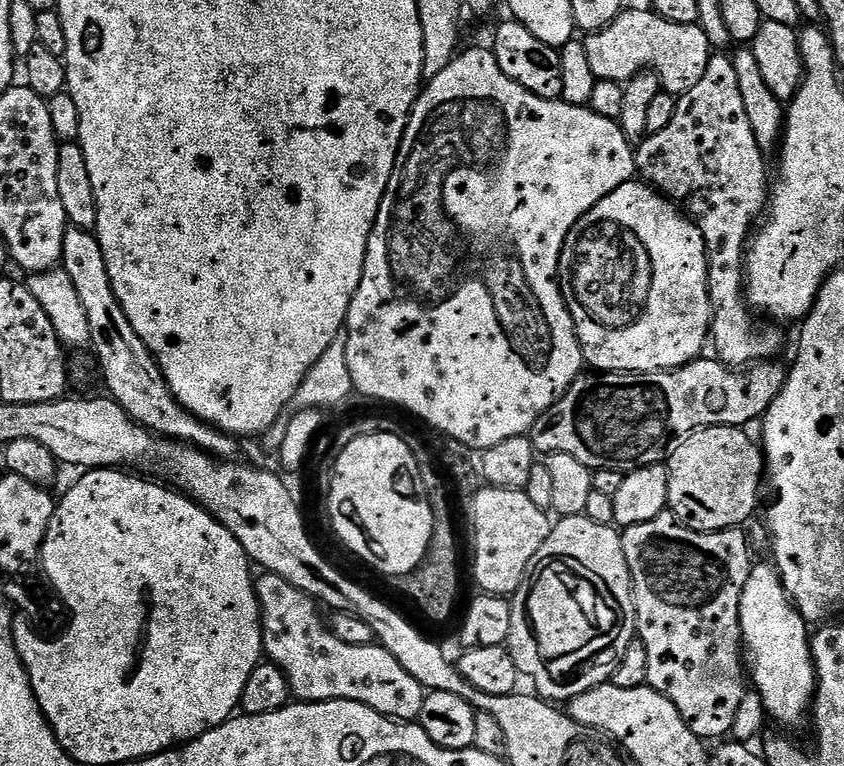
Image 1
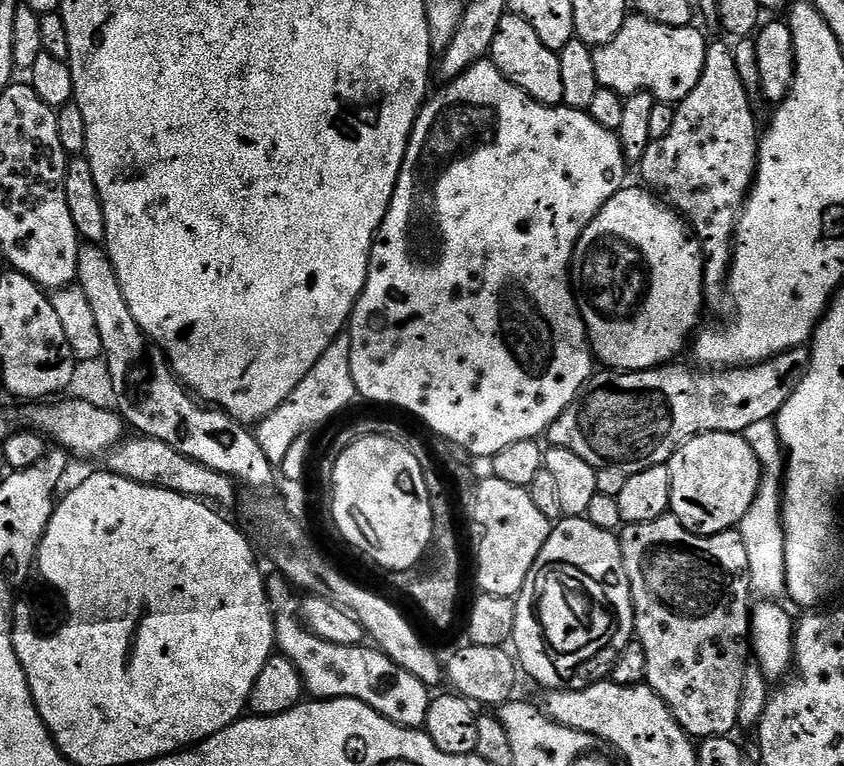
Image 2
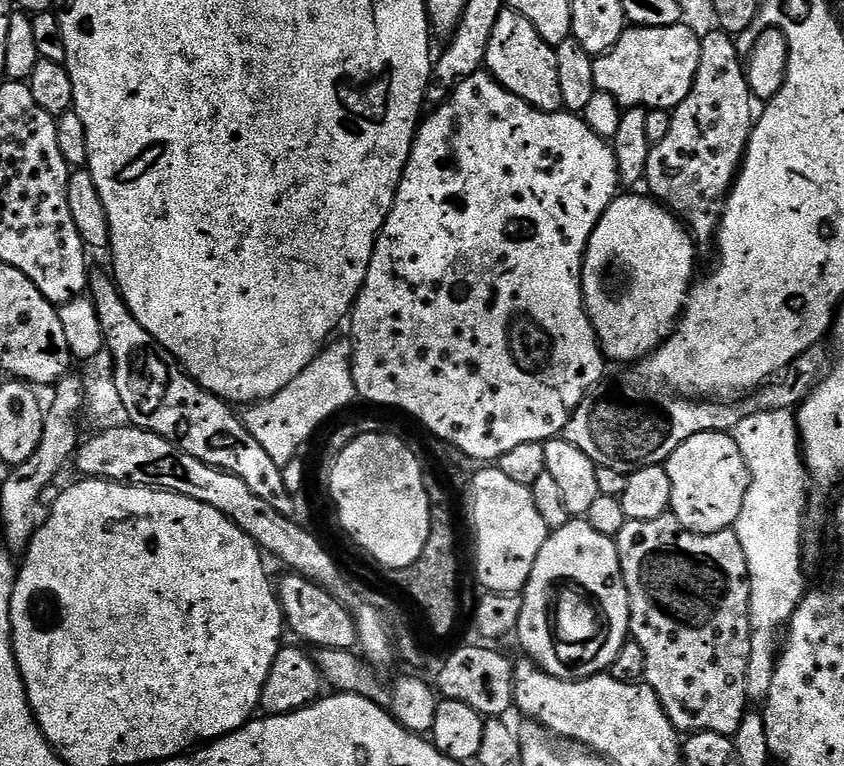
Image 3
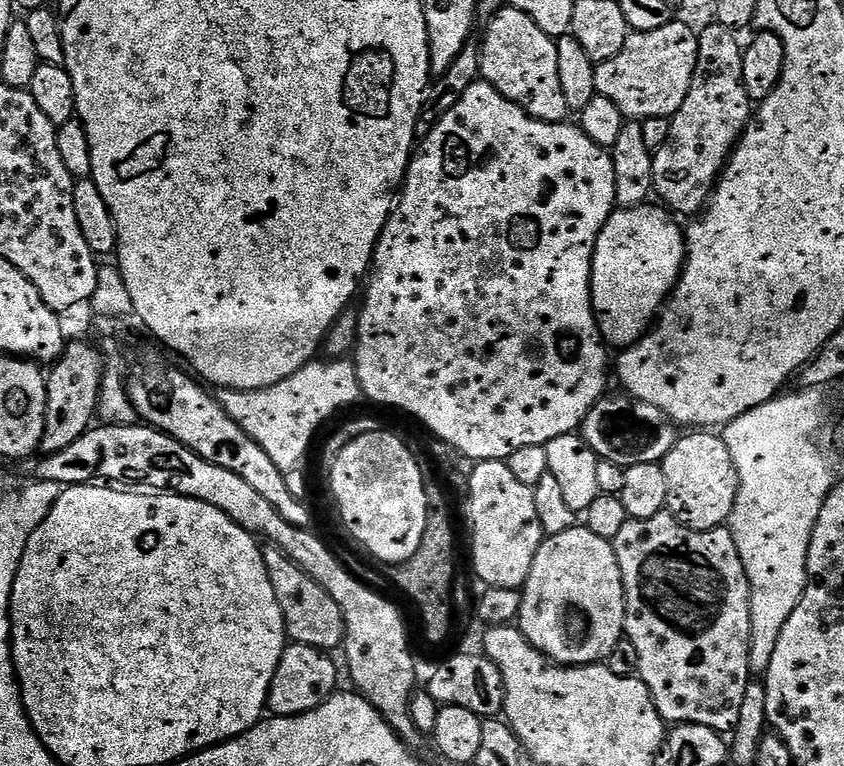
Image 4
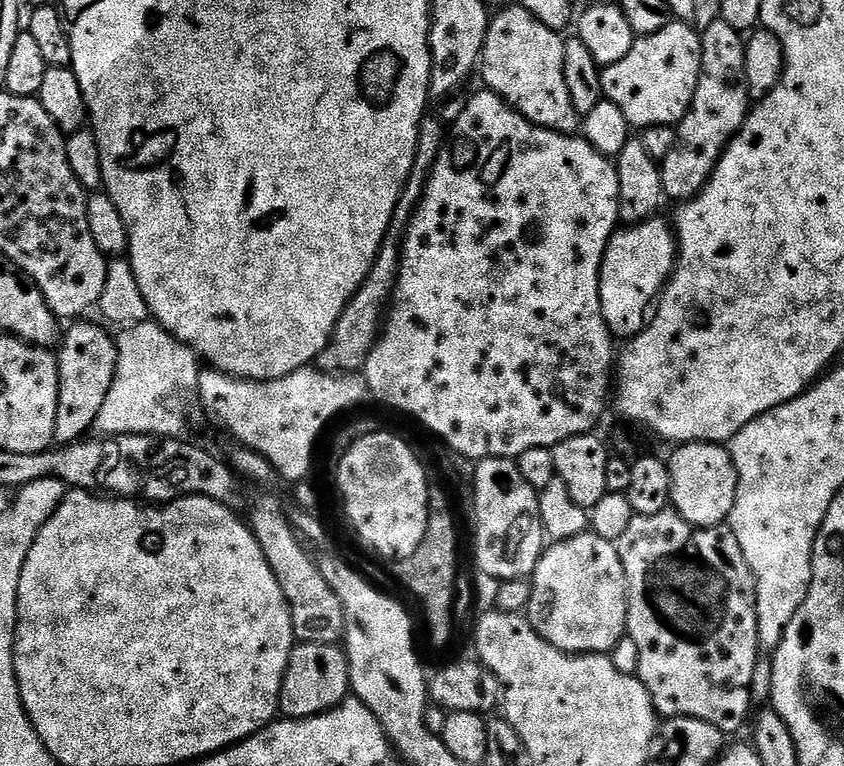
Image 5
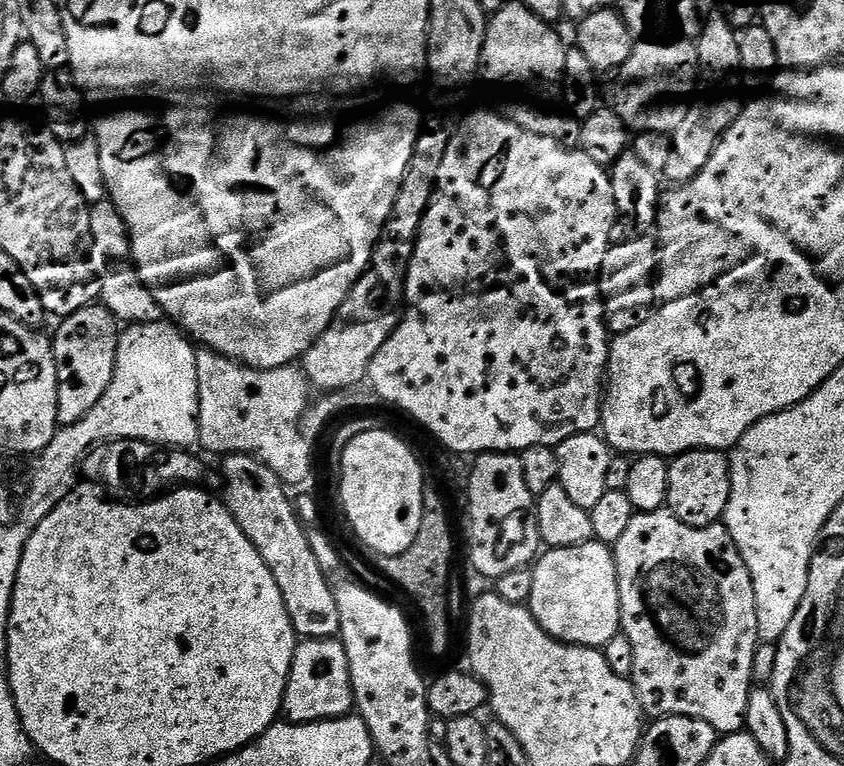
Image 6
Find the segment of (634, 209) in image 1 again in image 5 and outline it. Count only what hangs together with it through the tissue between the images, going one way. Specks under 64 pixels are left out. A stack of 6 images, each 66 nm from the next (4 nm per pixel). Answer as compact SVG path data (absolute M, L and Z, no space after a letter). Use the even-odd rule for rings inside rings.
M660 219L621 227L608 240L600 267L600 305L602 318L613 337L631 338L644 329L654 301L661 295L676 267L678 245L674 228L669 221L667 224Z

